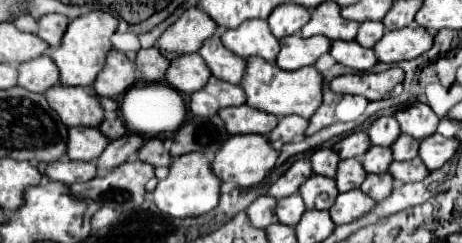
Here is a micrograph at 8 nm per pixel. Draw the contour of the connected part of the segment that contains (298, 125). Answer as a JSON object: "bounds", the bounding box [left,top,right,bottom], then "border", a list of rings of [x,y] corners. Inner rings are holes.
{"bounds":[268,115,308,143],"border":[[[286,115],[278,121],[278,125],[268,133],[270,141],[282,139],[282,143],[292,143],[292,141],[300,141],[304,137],[304,131],[308,127],[306,119],[300,119],[298,115]]]}

